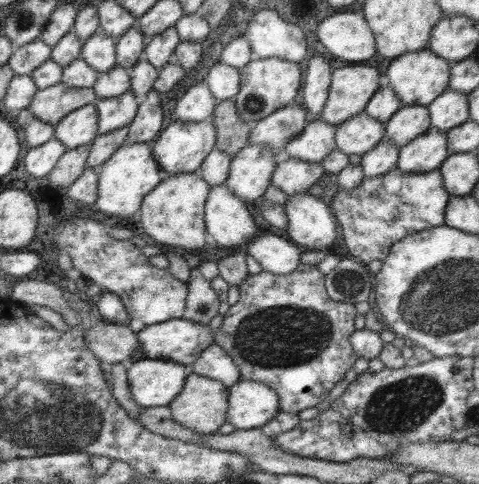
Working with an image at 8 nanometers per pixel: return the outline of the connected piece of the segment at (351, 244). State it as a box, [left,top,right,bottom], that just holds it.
[330,167,451,264]

